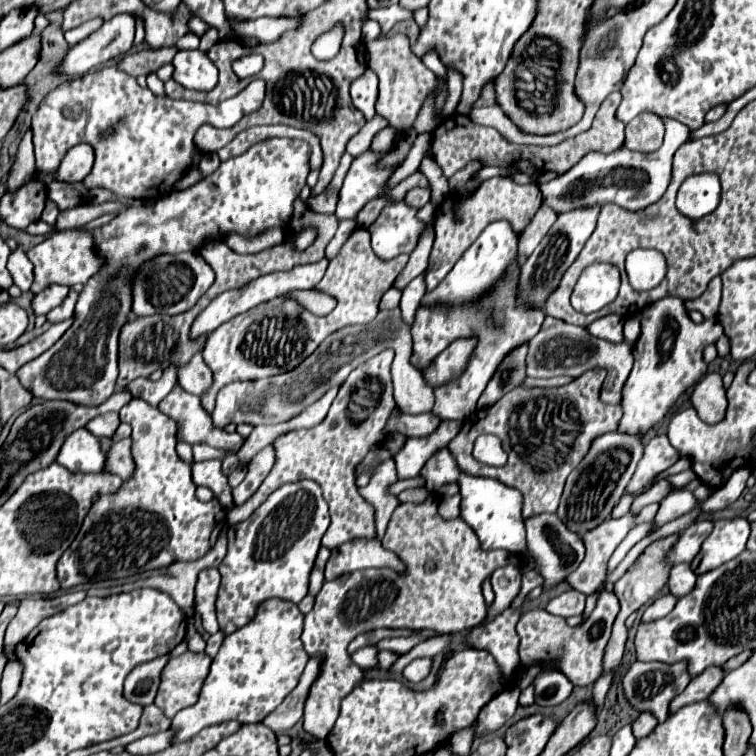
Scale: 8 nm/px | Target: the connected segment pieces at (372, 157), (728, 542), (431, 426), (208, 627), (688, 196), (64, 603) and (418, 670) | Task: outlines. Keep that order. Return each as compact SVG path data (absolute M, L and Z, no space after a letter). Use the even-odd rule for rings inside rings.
M367 149L353 159L349 173L343 181L335 215L339 219L355 219L357 213L365 207L367 201L377 197L387 197L387 181L393 169L381 169L377 163L385 157L387 151Z
M745 517L733 519L717 519L713 523L711 535L701 545L701 561L695 567L695 573L707 573L717 569L719 565L735 559L739 553L745 551L745 543L749 537L749 523Z
M395 409L391 421L386 425L388 433L403 433L407 437L427 437L439 427L439 417L433 413L421 413L421 415L405 415L399 409Z
M205 569L199 573L199 581L195 587L197 613L203 617L203 627L207 633L219 631L219 623L215 617L215 599L217 599L219 581L221 581L221 575L217 569Z
M711 173L691 175L683 181L677 193L677 209L691 221L697 221L717 209L719 193L719 177Z
M75 589L75 591L67 591L63 595L57 595L57 597L23 599L17 615L13 617L13 621L7 627L5 643L11 645L11 643L23 641L23 637L27 637L27 633L31 633L31 629L35 629L35 625L39 625L39 621L43 621L43 617L51 617L57 611L63 611L63 609L79 603L83 597L85 597L85 589Z
M423 657L423 659L411 661L411 663L405 667L403 675L405 675L407 681L419 683L419 681L423 681L423 679L429 675L429 671L431 671L431 659L429 659L429 657Z

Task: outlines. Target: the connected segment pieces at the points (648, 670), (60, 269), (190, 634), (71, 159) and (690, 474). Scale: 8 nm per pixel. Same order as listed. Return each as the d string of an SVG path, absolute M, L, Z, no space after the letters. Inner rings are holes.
M635 661L627 675L623 677L623 689L625 689L625 697L629 699L629 703L639 709L639 711L651 711L659 721L665 721L669 717L669 703L673 701L673 697L677 697L691 681L691 675L687 673L687 663L643 663L643 661Z
M65 229L65 231L53 231L43 243L35 245L27 251L29 261L35 265L35 281L33 281L33 293L41 293L45 287L57 283L65 287L73 287L77 283L85 285L89 277L93 277L99 271L99 265L103 265L103 257L95 253L95 243L89 231L83 229Z
M192 618L187 619L187 633L185 640L188 643L188 649L192 652L204 652L206 642L202 636L196 631L194 621Z
M77 145L77 147L69 149L69 153L63 157L63 161L55 173L43 175L39 171L33 171L31 175L27 175L27 181L37 179L37 181L43 181L45 185L49 185L51 181L79 183L87 177L87 173L91 173L91 165L93 165L93 149L89 145Z
M692 469L680 472L675 475L665 475L665 481L676 488L681 488L696 478L696 474Z

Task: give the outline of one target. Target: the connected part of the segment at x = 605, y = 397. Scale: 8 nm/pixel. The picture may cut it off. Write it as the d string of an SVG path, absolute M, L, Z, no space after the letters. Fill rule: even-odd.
M545 317L541 331L529 341L527 351L527 377L557 377L557 375L581 375L587 369L601 367L607 370L605 383L600 391L600 400L603 403L619 403L621 401L621 387L625 385L631 367L633 367L633 355L629 345L615 345L611 341L593 339L587 329L563 323L553 317Z

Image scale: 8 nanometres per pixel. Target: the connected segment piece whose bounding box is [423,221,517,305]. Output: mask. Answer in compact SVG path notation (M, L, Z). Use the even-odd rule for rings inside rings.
M497 221L485 227L485 231L475 241L454 265L447 276L429 293L425 293L423 303L453 303L459 305L461 301L473 301L481 297L499 277L505 275L507 265L517 257L517 235L511 229L509 221Z

